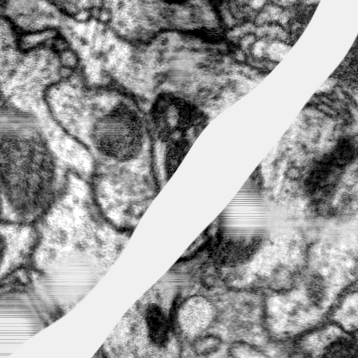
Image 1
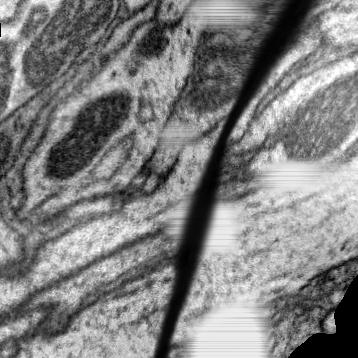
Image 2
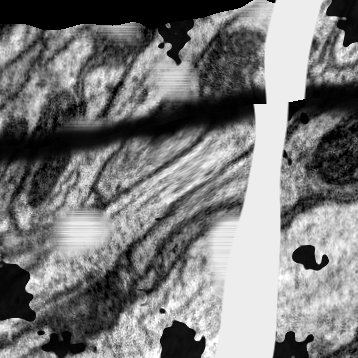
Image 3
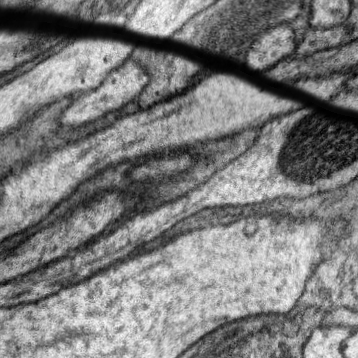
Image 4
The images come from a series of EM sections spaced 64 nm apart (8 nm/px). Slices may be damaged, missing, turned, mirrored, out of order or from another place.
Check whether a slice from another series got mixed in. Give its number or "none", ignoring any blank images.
1

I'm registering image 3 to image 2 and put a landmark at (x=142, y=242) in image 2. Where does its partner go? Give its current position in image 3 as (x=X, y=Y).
(x=107, y=282)

